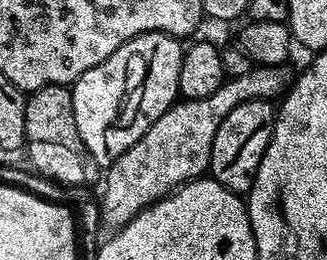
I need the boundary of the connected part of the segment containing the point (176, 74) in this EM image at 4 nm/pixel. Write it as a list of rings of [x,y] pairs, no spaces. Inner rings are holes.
[[[142,33],[108,55],[104,63],[92,67],[92,71],[84,71],[84,75],[76,78],[70,89],[72,111],[76,115],[76,131],[80,131],[86,153],[90,157],[94,156],[95,166],[109,167],[132,146],[140,144],[143,135],[179,100],[183,56],[184,45],[179,38],[169,37],[166,33]]]

